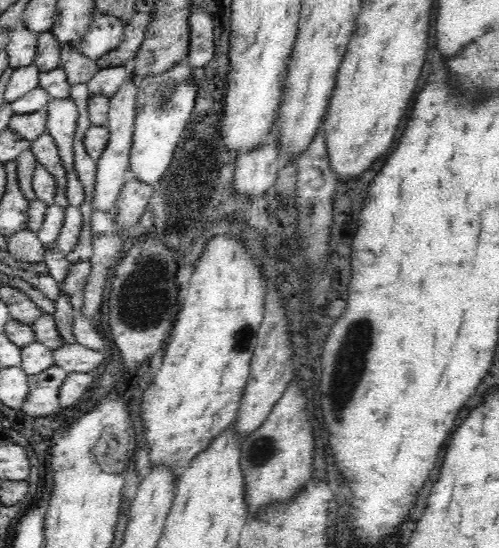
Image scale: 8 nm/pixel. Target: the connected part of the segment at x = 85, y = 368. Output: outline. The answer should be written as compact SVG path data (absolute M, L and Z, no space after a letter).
M79 342L66 343L65 347L55 350L54 364L69 373L89 373L101 367L108 359L104 350L89 348Z

